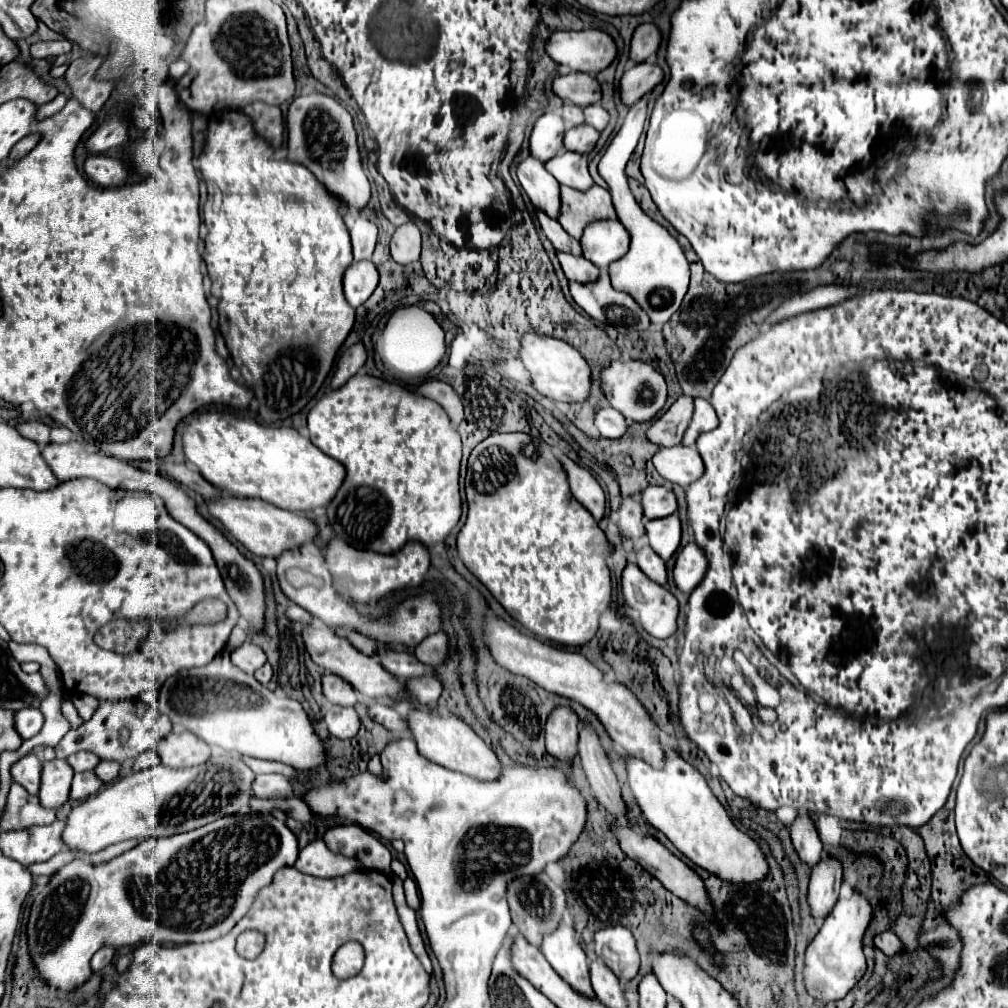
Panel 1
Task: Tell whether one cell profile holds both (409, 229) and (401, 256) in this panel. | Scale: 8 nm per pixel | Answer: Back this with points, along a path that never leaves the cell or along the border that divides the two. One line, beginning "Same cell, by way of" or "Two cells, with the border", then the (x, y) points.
Same cell, by way of (403, 243)

